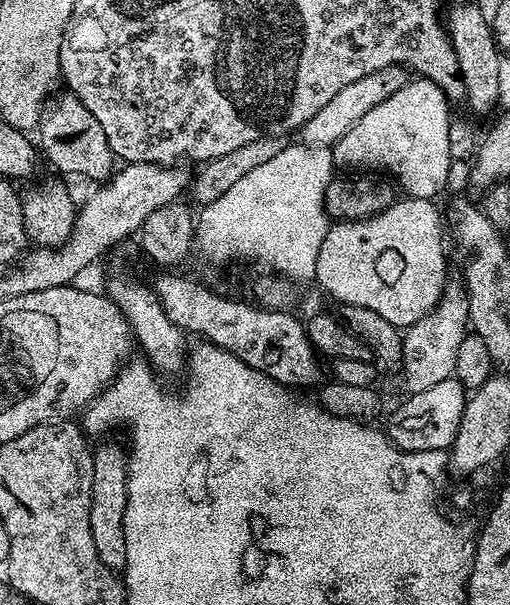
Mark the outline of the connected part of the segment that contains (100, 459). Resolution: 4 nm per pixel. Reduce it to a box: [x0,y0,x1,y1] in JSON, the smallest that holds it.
[90,441,128,571]

